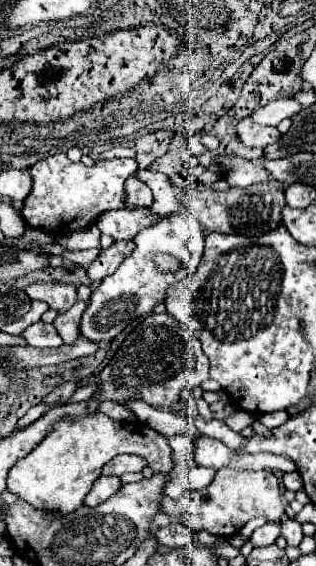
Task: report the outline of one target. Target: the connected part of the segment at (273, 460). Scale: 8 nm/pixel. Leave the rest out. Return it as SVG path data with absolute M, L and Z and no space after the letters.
M201 435L195 441L195 463L199 467L209 467L213 471L219 471L223 467L229 469L277 469L281 473L295 471L295 463L285 455L271 455L271 453L255 453L255 455L239 455L233 453L225 443L213 437Z

